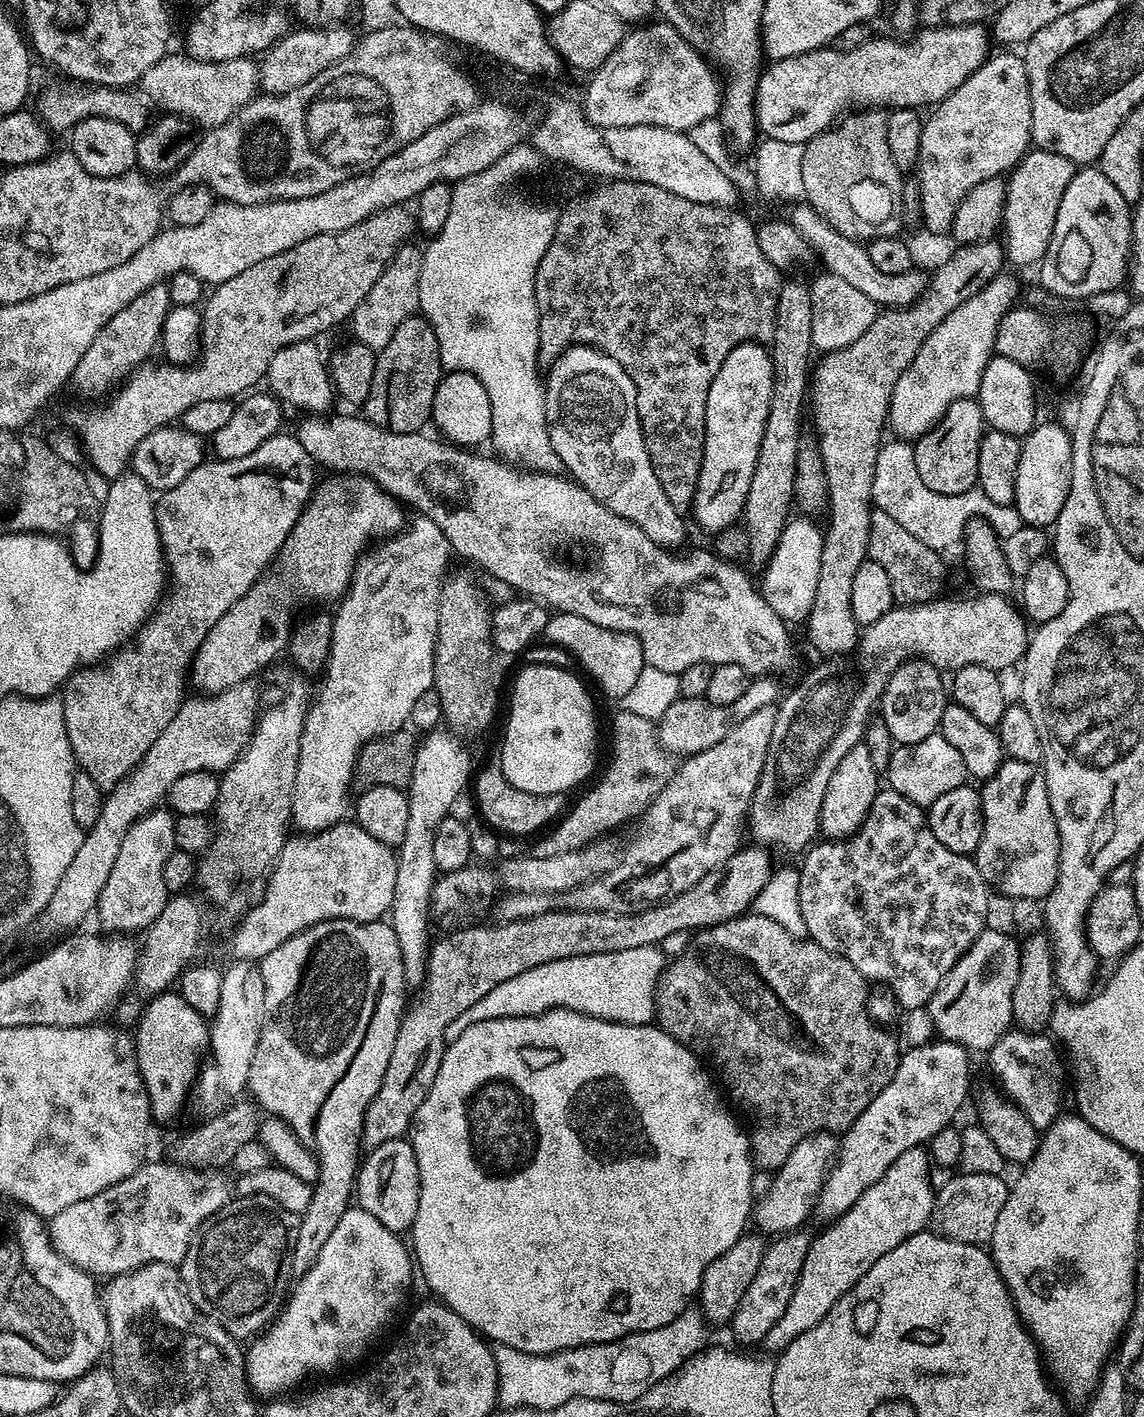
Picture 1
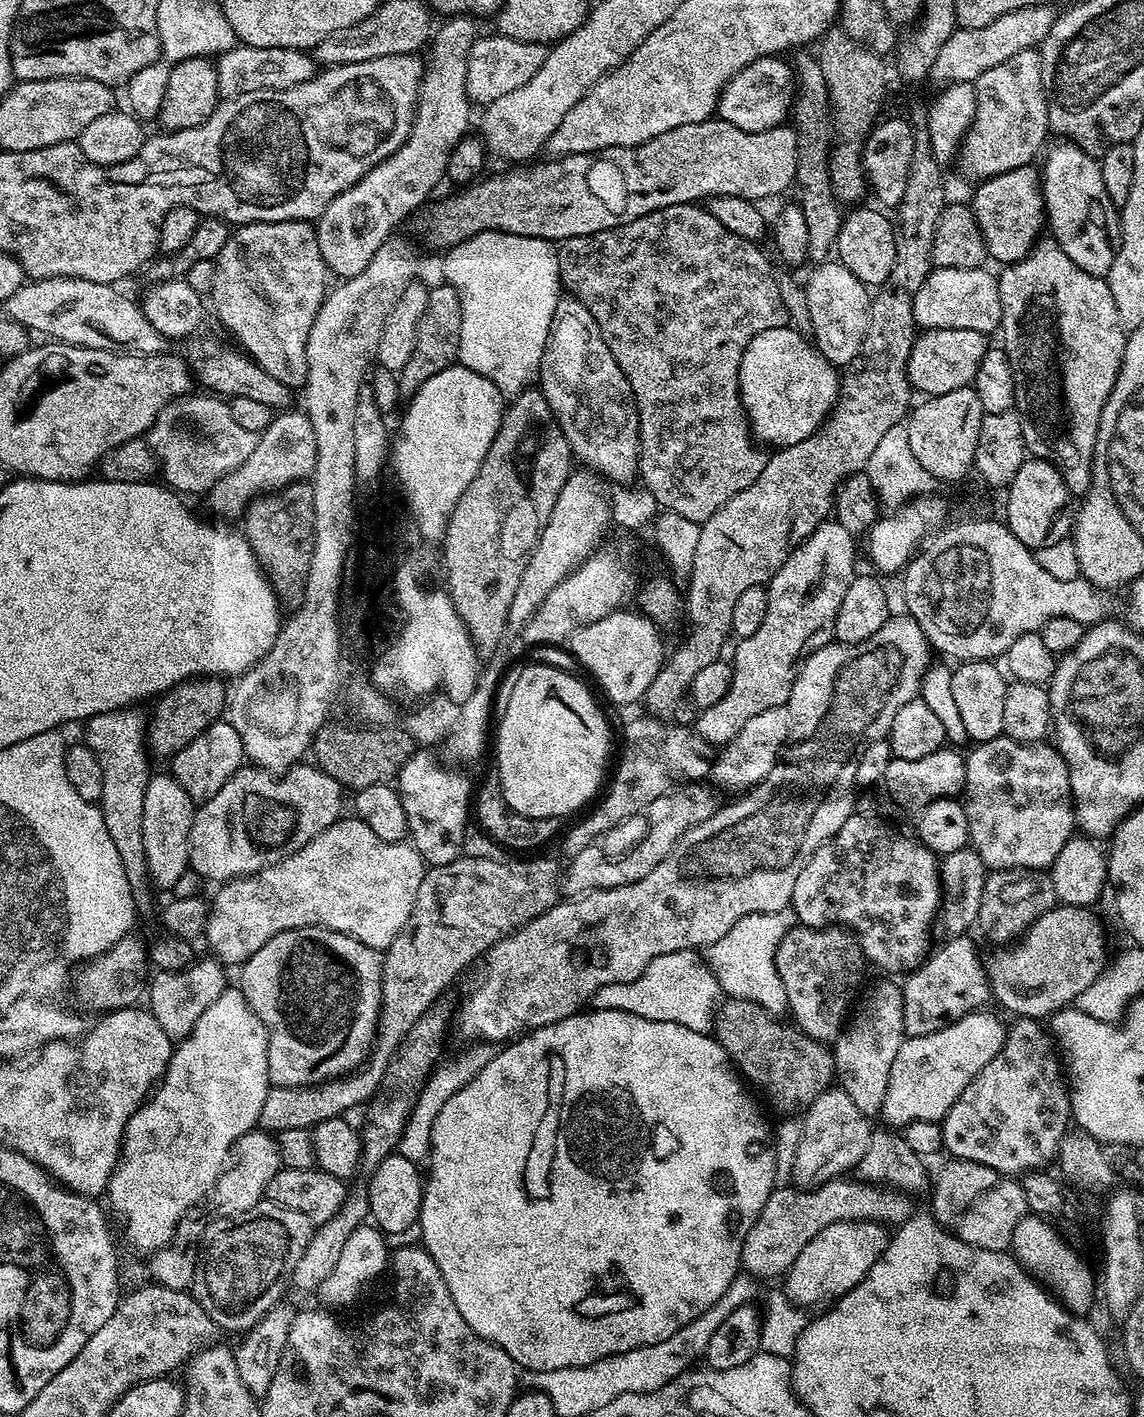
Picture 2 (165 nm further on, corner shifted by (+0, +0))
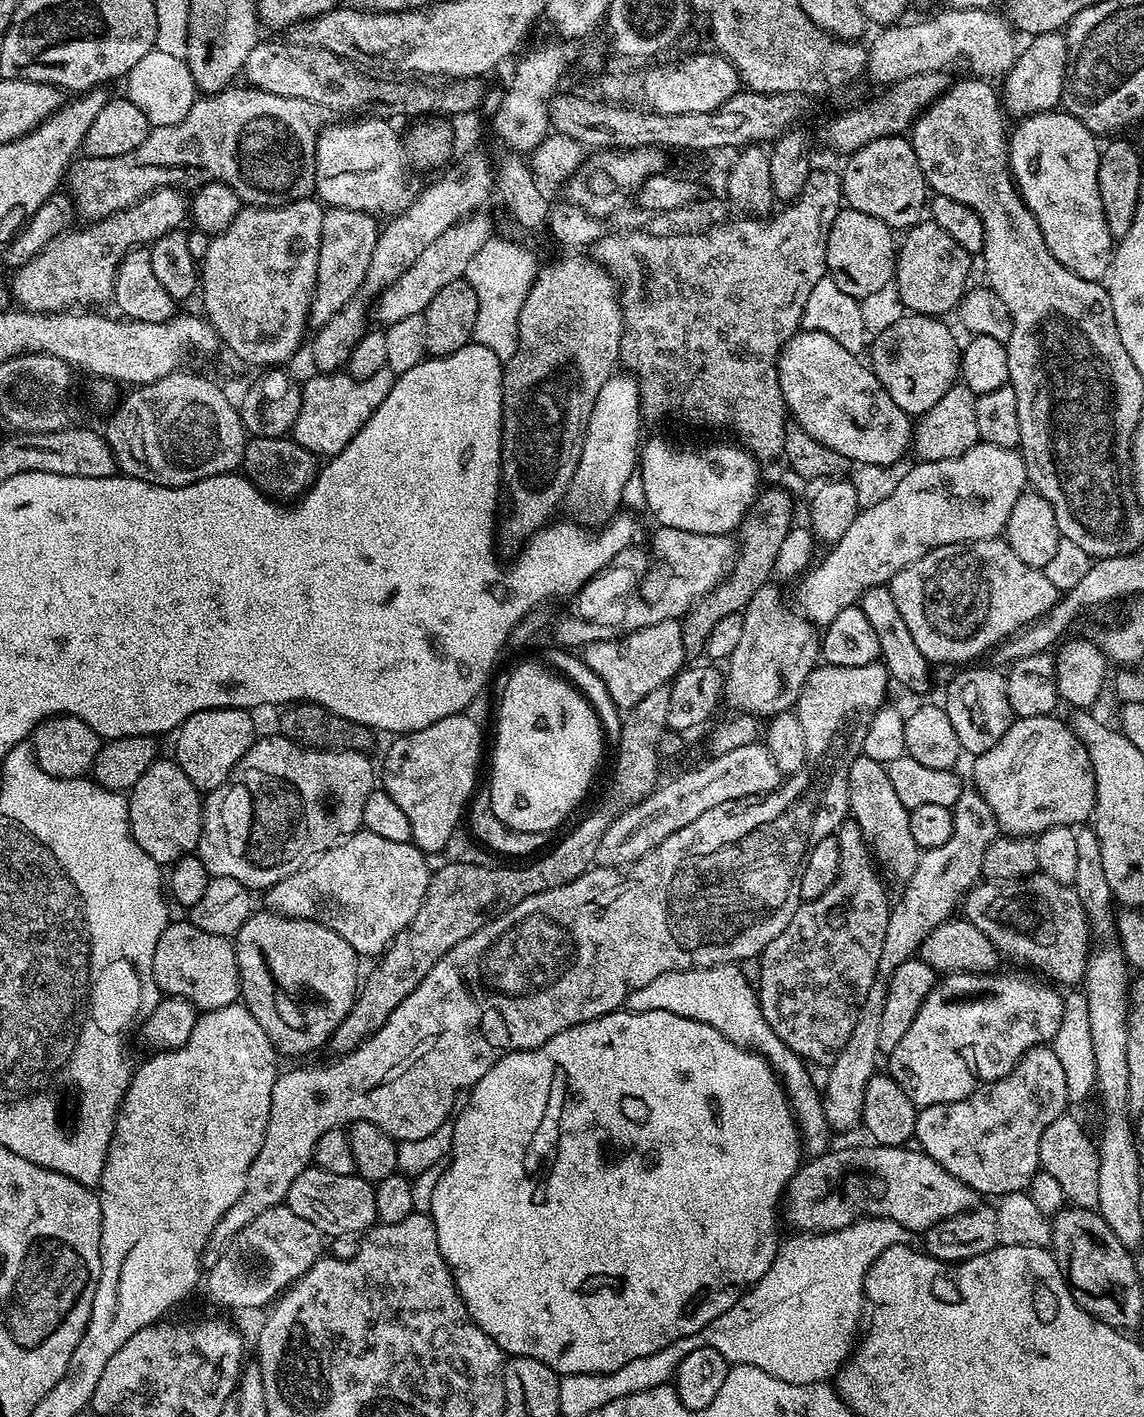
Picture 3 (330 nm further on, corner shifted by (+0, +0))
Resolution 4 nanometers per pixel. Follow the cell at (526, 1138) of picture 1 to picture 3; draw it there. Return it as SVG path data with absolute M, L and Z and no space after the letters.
M617 1010L617 1011L615 1011L615 1012L607 1012L607 1014L605 1014L605 1015L604 1015L604 1016L599 1016L599 1017L598 1017L598 1018L594 1018L594 1019L593 1019L593 1020L591 1020L591 1021L590 1021L590 1022L582 1022L582 1023L581 1023L581 1024L575 1024L575 1025L574 1025L574 1026L570 1026L570 1027L569 1027L569 1028L567 1028L567 1029L566 1029L566 1030L562 1030L562 1031L561 1031L561 1032L559 1032L559 1033L558 1033L558 1034L554 1034L554 1038L550 1038L550 1039L549 1039L549 1040L548 1040L548 1041L546 1041L546 1043L545 1043L545 1044L543 1044L543 1045L542 1045L542 1046L538 1046L538 1047L537 1047L537 1048L527 1048L527 1049L526 1049L526 1050L522 1050L522 1051L521 1051L521 1052L507 1052L507 1054L506 1054L506 1055L504 1055L504 1057L503 1057L503 1058L502 1058L502 1059L501 1059L501 1060L499 1060L499 1061L498 1061L498 1062L494 1062L494 1066L490 1066L490 1070L486 1070L486 1074L482 1074L482 1078L478 1078L478 1082L477 1082L477 1083L476 1083L476 1084L475 1084L475 1086L473 1086L473 1087L472 1087L472 1088L471 1088L471 1090L470 1090L470 1091L469 1091L469 1092L468 1092L468 1093L467 1093L467 1096L466 1096L466 1099L468 1099L468 1101L466 1101L466 1102L465 1102L465 1104L464 1104L464 1109L462 1109L462 1108L463 1108L463 1104L462 1104L462 1107L461 1107L461 1108L460 1108L460 1109L459 1109L459 1111L457 1111L457 1112L456 1112L456 1113L455 1113L455 1116L454 1116L454 1119L453 1119L453 1120L452 1120L452 1121L451 1121L451 1125L452 1125L452 1151L451 1151L451 1153L450 1153L450 1159L449 1159L449 1160L448 1160L448 1161L447 1161L447 1164L448 1164L448 1163L449 1163L449 1164L448 1164L448 1169L446 1169L446 1170L445 1170L445 1172L444 1172L444 1173L442 1173L442 1174L441 1174L441 1176L440 1176L440 1181L438 1181L438 1182L437 1182L437 1184L436 1184L436 1185L434 1185L434 1186L433 1186L433 1188L432 1188L432 1208L431 1208L431 1207L430 1207L430 1215L431 1215L431 1218L432 1218L432 1221L433 1221L433 1222L434 1222L434 1226L435 1226L435 1227L436 1227L436 1233L437 1233L437 1234L438 1234L438 1250L439 1250L439 1251L440 1251L440 1253L441 1253L441 1254L442 1254L442 1258L443 1258L443 1259L444 1259L444 1261L445 1261L445 1262L446 1262L446 1263L448 1263L448 1269L449 1269L449 1270L450 1270L450 1271L452 1271L452 1279L453 1279L453 1280L455 1280L455 1281L456 1281L456 1288L457 1288L457 1290L458 1290L458 1291L459 1291L459 1292L460 1292L460 1297L462 1297L462 1299L463 1299L463 1300L464 1300L464 1305L465 1305L465 1306L466 1306L466 1310L467 1310L467 1311L468 1311L468 1313L469 1313L469 1314L470 1314L470 1315L472 1315L472 1320L473 1320L473 1322L475 1322L475 1323L476 1323L476 1324L477 1324L477 1325L478 1325L478 1326L479 1326L479 1328L480 1328L480 1329L481 1329L481 1330L482 1330L482 1331L483 1331L483 1332L485 1332L485 1333L486 1333L486 1335L487 1335L487 1336L489 1336L489 1337L490 1337L490 1338L494 1338L494 1342L495 1342L495 1343L496 1343L496 1345L497 1345L497 1346L499 1346L499 1347L500 1347L500 1349L502 1349L502 1351L503 1351L503 1352L504 1352L504 1353L505 1353L505 1354L507 1354L507 1355L508 1355L508 1356L525 1356L525 1357L526 1357L526 1358L538 1358L538 1362L542 1362L542 1363L543 1363L543 1364L545 1364L545 1365L546 1365L546 1366L550 1366L550 1370L554 1370L554 1371L555 1371L555 1372L556 1372L556 1373L558 1373L558 1374L559 1374L559 1375L560 1375L560 1376L569 1376L569 1375L570 1375L570 1374L606 1374L606 1373L607 1373L607 1372L613 1372L613 1371L614 1371L614 1370L618 1370L618 1366L626 1366L626 1362L634 1362L634 1358L642 1358L642 1357L643 1357L643 1356L645 1356L645 1355L646 1355L646 1354L654 1354L654 1353L655 1353L655 1352L657 1352L657 1351L658 1351L658 1350L662 1350L662 1349L663 1349L663 1348L665 1348L665 1347L666 1347L666 1346L670 1346L670 1345L671 1345L671 1344L673 1344L673 1343L674 1343L674 1342L678 1342L678 1341L679 1341L679 1340L681 1340L681 1339L682 1339L682 1338L686 1338L686 1337L687 1337L687 1336L693 1336L693 1335L694 1335L694 1333L696 1333L696 1332L701 1332L701 1330L703 1330L703 1328L704 1328L704 1327L705 1327L705 1326L707 1326L707 1325L708 1325L708 1323L710 1323L710 1322L711 1322L711 1321L712 1321L712 1320L713 1320L713 1319L714 1319L714 1318L718 1318L718 1317L719 1317L719 1316L721 1316L721 1315L722 1315L722 1314L726 1314L726 1310L730 1310L730 1306L734 1306L734 1305L735 1305L735 1304L736 1304L736 1303L737 1303L737 1302L738 1302L738 1301L739 1301L739 1300L740 1300L740 1298L741 1298L741 1294L743 1294L743 1293L745 1293L745 1292L747 1292L747 1291L748 1291L748 1289L749 1289L749 1288L751 1288L751 1287L752 1287L752 1285L754 1285L754 1284L756 1284L756 1283L758 1283L758 1282L759 1282L759 1280L761 1280L761 1279L762 1279L762 1278L763 1278L763 1276L764 1276L764 1275L765 1275L765 1274L766 1274L766 1270L770 1270L770 1266L771 1266L771 1265L772 1265L772 1263L773 1263L773 1262L774 1262L774 1258L775 1258L775 1257L776 1257L776 1252L777 1252L777 1250L779 1250L779 1249L780 1249L780 1245L781 1245L781 1243L782 1243L782 1235L781 1235L781 1236L780 1236L780 1228L779 1228L779 1226L778 1226L778 1225L776 1225L776 1216L777 1216L777 1220L778 1220L778 1213L779 1213L779 1212L780 1212L780 1211L781 1211L781 1208L782 1208L782 1197L783 1197L783 1195L784 1195L784 1193L785 1193L785 1192L787 1192L787 1190L788 1190L788 1184L789 1184L789 1183L790 1183L790 1182L791 1182L791 1181L792 1181L792 1179L793 1179L793 1178L794 1178L794 1174L795 1174L795 1173L796 1173L796 1172L797 1172L797 1171L798 1171L798 1169L799 1169L799 1168L800 1168L800 1166L801 1166L801 1163L802 1163L802 1149L801 1149L801 1147L800 1147L800 1131L799 1131L799 1130L798 1130L798 1129L796 1129L796 1120L795 1120L795 1118L793 1118L793 1117L792 1117L792 1107L791 1107L791 1106L789 1106L789 1104L788 1104L788 1095L787 1095L787 1094L786 1094L786 1093L785 1093L785 1092L784 1092L784 1088L783 1088L783 1087L782 1087L782 1085L781 1085L781 1084L780 1084L780 1081L779 1081L779 1080L777 1080L777 1078L776 1078L776 1073L775 1073L775 1072L773 1072L773 1071L772 1071L772 1067L770 1067L770 1066L769 1066L769 1065L768 1065L768 1064L767 1064L767 1063L766 1063L766 1062L765 1062L765 1060L764 1060L764 1059L762 1059L762 1057L760 1057L760 1053L758 1053L758 1052L750 1052L750 1051L748 1051L748 1049L746 1049L746 1048L739 1048L739 1046L738 1046L738 1045L737 1045L737 1044L735 1044L735 1043L734 1043L734 1042L730 1042L730 1041L729 1041L729 1040L728 1040L728 1039L726 1039L726 1037L725 1037L725 1036L723 1036L723 1035L722 1035L722 1034L718 1034L718 1030L714 1030L714 1026L706 1026L706 1025L705 1025L705 1024L703 1024L703 1023L702 1023L702 1022L698 1022L698 1021L697 1021L697 1020L691 1020L691 1019L690 1019L690 1018L682 1018L682 1017L681 1017L681 1016L679 1016L679 1015L678 1015L678 1014L670 1014L670 1013L669 1013L669 1012L667 1012L667 1011L666 1011L666 1010L650 1010L650 1011L649 1011L649 1012L629 1012L629 1011L627 1011L627 1010Z

